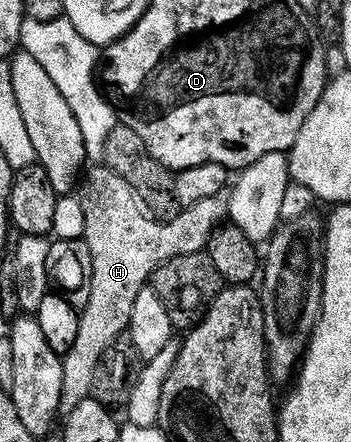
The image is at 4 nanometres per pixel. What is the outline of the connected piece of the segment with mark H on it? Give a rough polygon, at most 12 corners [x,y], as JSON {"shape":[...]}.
{"shape":[[111,168],[81,177],[90,293],[62,356],[59,413],[129,329],[162,263],[228,216],[192,202],[155,220]]}

